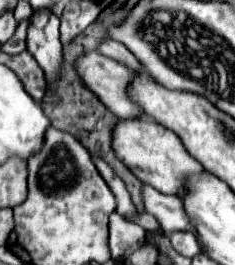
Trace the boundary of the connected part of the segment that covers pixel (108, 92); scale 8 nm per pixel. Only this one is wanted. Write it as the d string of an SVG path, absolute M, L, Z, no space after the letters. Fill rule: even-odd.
M89 52L77 60L77 70L91 92L123 120L143 118L143 110L129 98L129 86L135 80L135 72L125 64L111 60L99 52Z

